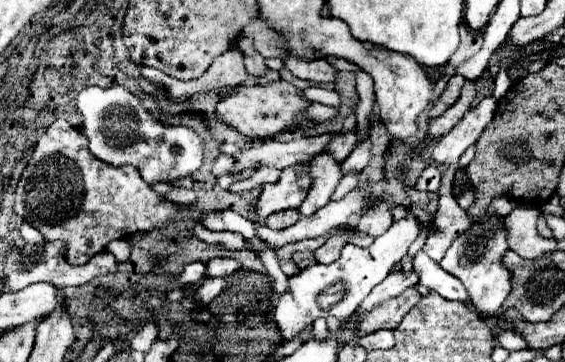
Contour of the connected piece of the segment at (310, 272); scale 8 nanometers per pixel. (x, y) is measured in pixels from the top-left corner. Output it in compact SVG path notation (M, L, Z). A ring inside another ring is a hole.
M410 211L406 219L394 223L384 235L376 237L370 247L356 247L356 245L344 245L342 255L332 265L310 265L302 269L298 275L288 277L288 291L282 293L276 299L274 307L274 321L280 329L278 341L288 343L304 329L312 327L312 323L318 317L334 315L338 319L348 319L362 299L380 283L386 279L386 275L392 271L392 267L406 255L410 243L420 233L420 219Z

